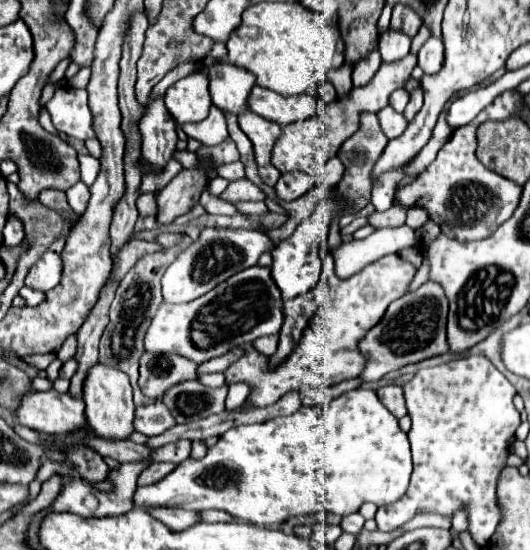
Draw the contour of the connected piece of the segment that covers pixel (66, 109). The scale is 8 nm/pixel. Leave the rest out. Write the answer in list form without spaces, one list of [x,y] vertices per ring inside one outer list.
[[[61,87],[55,91],[53,99],[45,105],[51,113],[53,125],[57,131],[77,137],[81,141],[93,139],[93,115],[87,105],[87,91]]]

